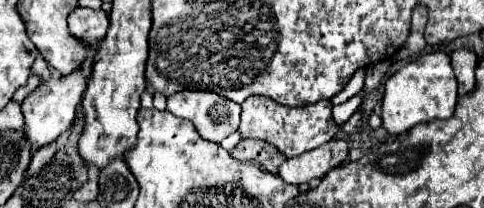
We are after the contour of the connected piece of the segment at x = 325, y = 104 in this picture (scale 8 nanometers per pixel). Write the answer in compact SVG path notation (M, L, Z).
M250 96L242 104L240 132L242 132L242 138L266 140L266 142L274 144L286 158L294 158L294 156L300 156L300 154L312 150L312 148L318 148L318 146L326 144L340 130L350 132L350 134L360 130L360 124L362 124L360 112L356 112L342 128L338 124L334 124L334 120L332 120L332 102L330 100L322 100L322 102L310 104L310 106L290 108L290 106L276 104L274 100L264 98L264 96Z

